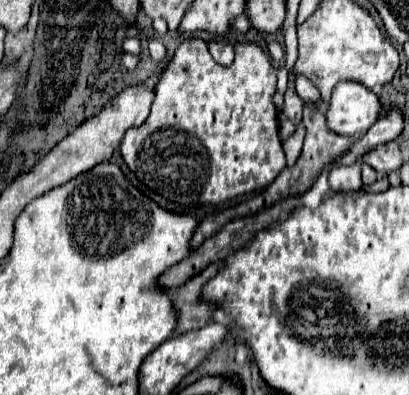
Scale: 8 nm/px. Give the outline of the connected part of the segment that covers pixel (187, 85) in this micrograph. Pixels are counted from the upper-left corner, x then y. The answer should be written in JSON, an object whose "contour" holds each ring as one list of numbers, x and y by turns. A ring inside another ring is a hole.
{"contour":[[185,38,155,86,155,98,147,120,125,132,121,140,123,160,145,186,185,208,221,204,235,196,265,188,285,168,285,152,279,138,279,112,273,104,275,86,277,70,259,44,235,42,233,64,221,66,211,58,203,38]]}

